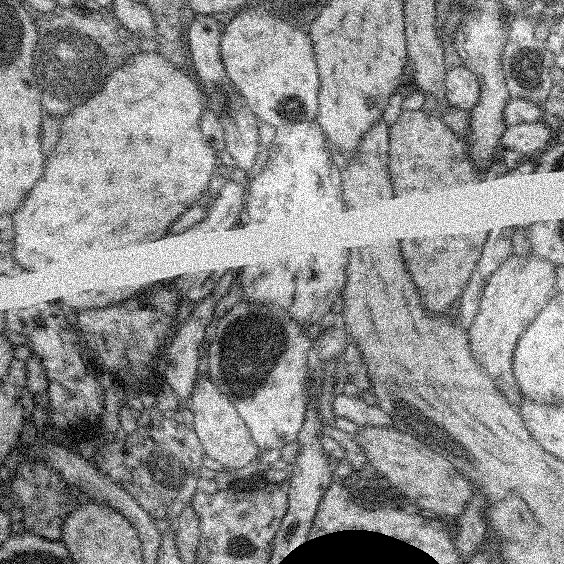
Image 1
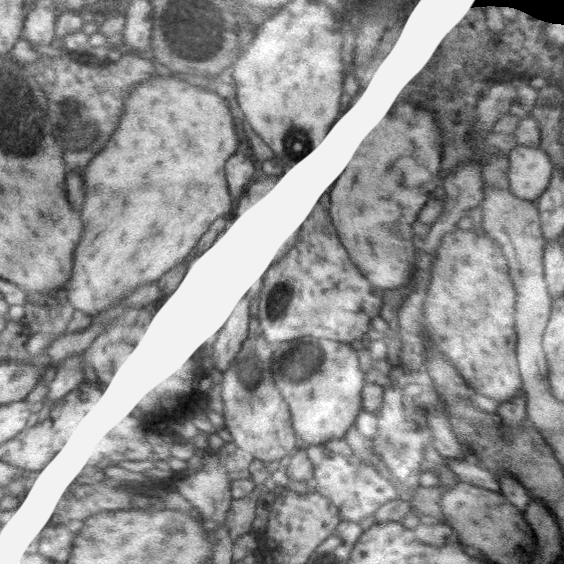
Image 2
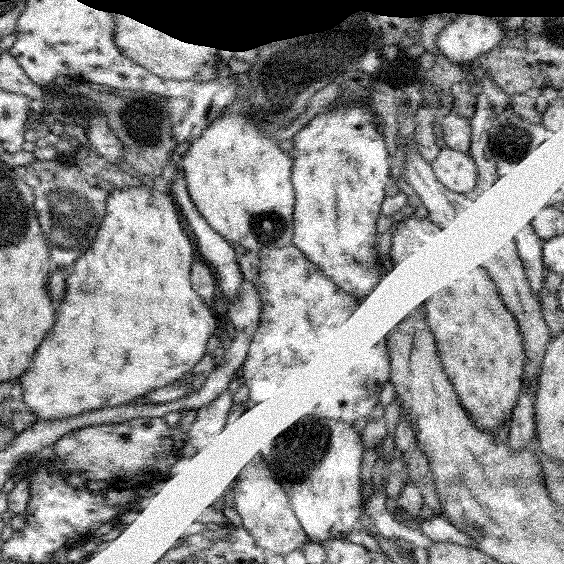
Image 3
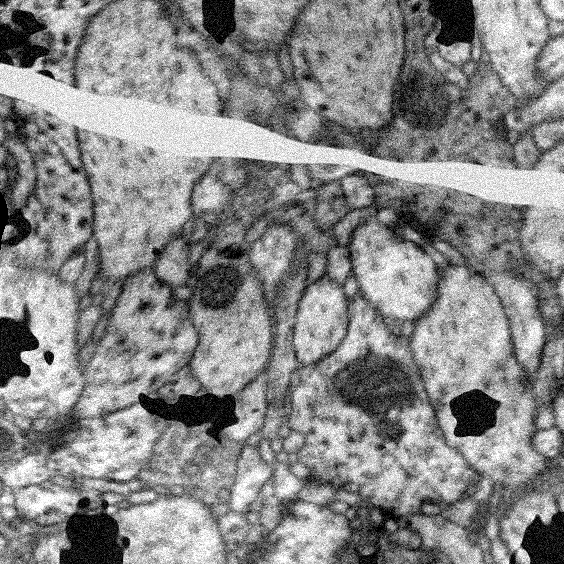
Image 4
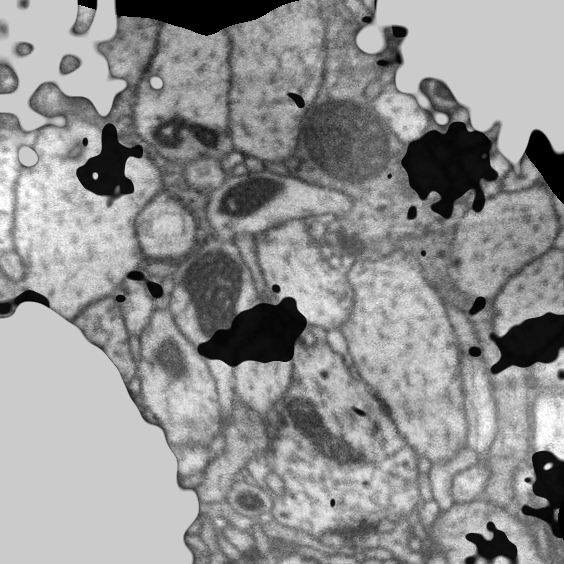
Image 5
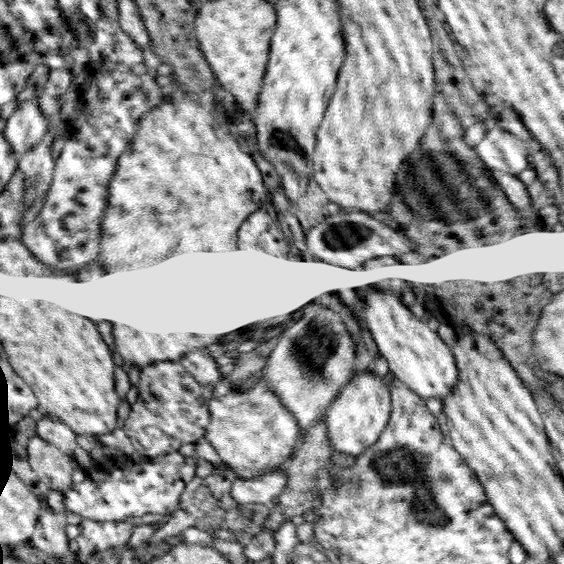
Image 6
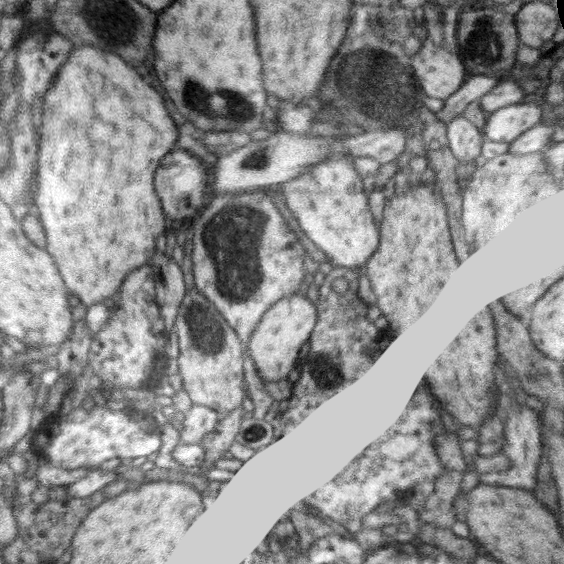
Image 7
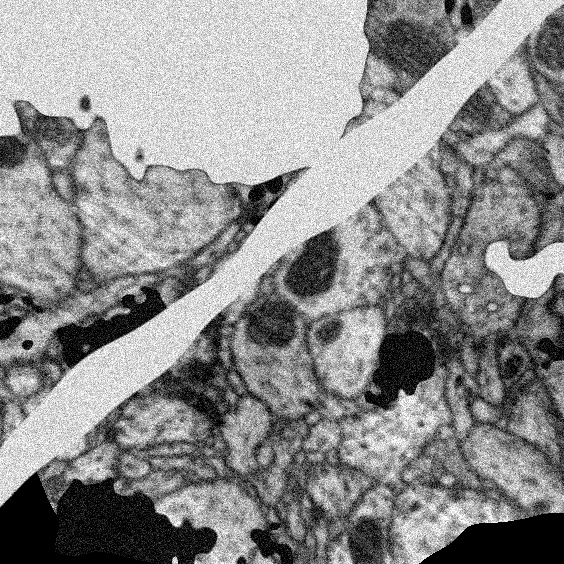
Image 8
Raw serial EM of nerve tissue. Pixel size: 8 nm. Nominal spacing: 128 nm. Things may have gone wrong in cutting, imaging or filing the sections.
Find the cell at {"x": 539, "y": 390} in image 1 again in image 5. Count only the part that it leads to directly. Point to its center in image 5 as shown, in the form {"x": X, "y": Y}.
{"x": 533, "y": 311}

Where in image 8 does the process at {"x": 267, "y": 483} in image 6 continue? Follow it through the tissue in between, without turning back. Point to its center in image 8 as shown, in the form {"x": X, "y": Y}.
{"x": 241, "y": 431}

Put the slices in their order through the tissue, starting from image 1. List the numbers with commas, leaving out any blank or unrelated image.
1, 3, 2, 8, 7, 5, 6, 4

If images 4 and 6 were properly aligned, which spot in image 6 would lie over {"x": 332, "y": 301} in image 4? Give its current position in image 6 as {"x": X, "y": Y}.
{"x": 376, "y": 383}

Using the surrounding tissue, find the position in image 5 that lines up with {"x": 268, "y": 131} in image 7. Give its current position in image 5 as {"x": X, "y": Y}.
{"x": 240, "y": 178}

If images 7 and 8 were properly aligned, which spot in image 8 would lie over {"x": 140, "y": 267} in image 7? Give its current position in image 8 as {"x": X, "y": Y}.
{"x": 196, "y": 246}

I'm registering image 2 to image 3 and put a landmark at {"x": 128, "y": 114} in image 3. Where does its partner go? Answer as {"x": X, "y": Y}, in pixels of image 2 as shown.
{"x": 179, "y": 20}

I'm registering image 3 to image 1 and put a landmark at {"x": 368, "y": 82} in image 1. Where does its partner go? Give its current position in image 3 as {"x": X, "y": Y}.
{"x": 353, "y": 186}

